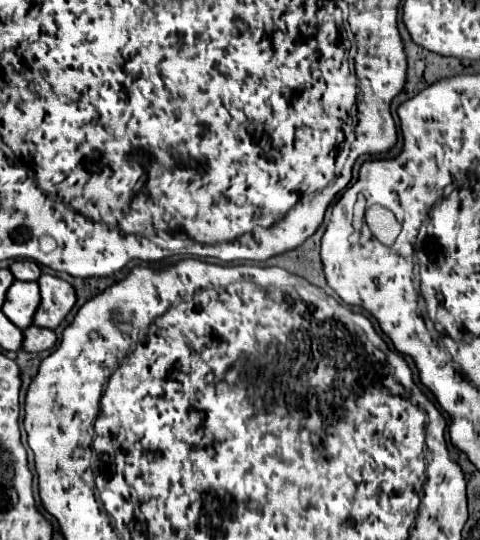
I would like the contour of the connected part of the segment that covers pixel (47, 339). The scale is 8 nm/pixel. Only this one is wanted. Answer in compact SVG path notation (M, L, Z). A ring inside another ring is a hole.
M31 325L23 331L21 349L29 351L29 353L39 353L39 351L51 349L55 345L55 341L57 341L57 337L51 329L39 329L39 327Z

